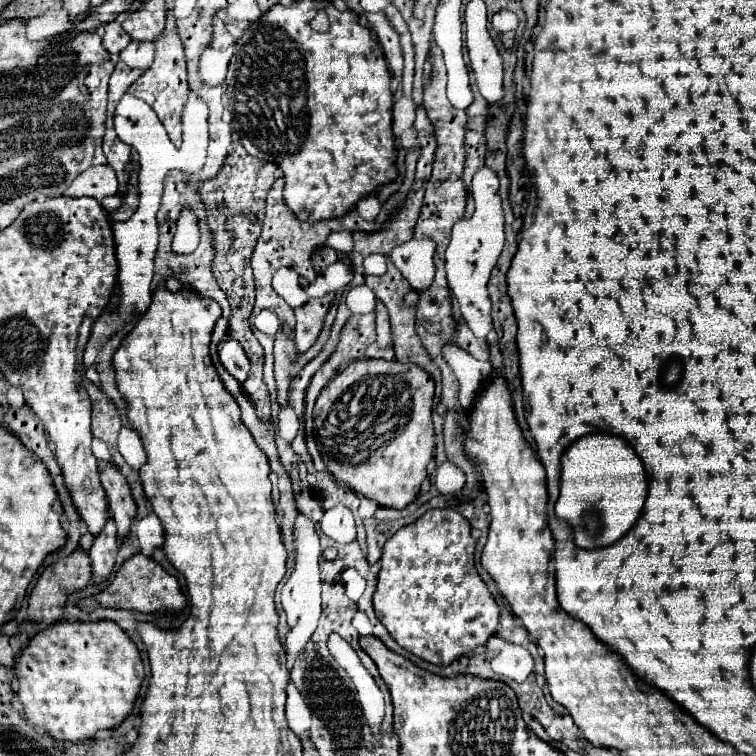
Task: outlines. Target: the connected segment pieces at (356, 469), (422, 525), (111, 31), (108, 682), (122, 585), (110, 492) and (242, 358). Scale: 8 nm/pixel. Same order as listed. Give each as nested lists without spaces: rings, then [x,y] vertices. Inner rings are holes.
[[[358,359],[350,363],[344,371],[336,373],[332,381],[320,391],[318,401],[314,405],[314,439],[318,443],[318,449],[322,453],[322,459],[328,467],[328,471],[342,483],[346,483],[352,491],[356,491],[362,497],[368,497],[376,501],[380,507],[392,507],[392,509],[404,509],[408,503],[414,501],[414,497],[420,491],[422,481],[426,479],[426,467],[432,461],[434,453],[434,427],[432,427],[432,397],[434,397],[434,381],[432,377],[416,367],[416,365],[402,365],[402,363],[388,363],[382,359]],[[386,371],[396,371],[396,373],[406,373],[405,380],[412,401],[412,411],[408,417],[408,423],[398,427],[392,441],[384,445],[380,451],[374,451],[364,463],[352,465],[348,459],[344,459],[342,445],[344,439],[348,439],[348,427],[356,425],[352,423],[352,415],[348,415],[348,421],[330,421],[330,415],[338,415],[336,405],[348,391],[358,391],[358,401],[366,405],[366,411],[370,411],[370,397],[360,395],[362,389],[362,379],[370,379],[374,375],[386,375]],[[364,397],[364,399],[362,399]]]
[[[430,509],[426,511],[418,521],[410,523],[410,525],[404,525],[400,527],[386,543],[384,543],[384,549],[382,549],[382,557],[380,557],[380,573],[378,573],[378,587],[376,587],[376,593],[374,593],[374,611],[376,611],[376,617],[382,621],[382,625],[388,629],[390,637],[400,645],[404,647],[406,651],[418,655],[420,659],[424,661],[430,661],[430,663],[436,663],[436,665],[448,665],[452,663],[454,659],[458,659],[460,655],[468,655],[472,653],[472,649],[476,645],[484,645],[488,641],[488,637],[492,637],[496,631],[498,631],[498,617],[500,617],[500,611],[498,611],[498,605],[494,601],[494,597],[490,595],[486,583],[482,581],[482,577],[478,575],[476,567],[474,567],[474,547],[476,547],[476,539],[472,537],[470,533],[470,523],[456,511],[452,509]]]
[[[106,25],[102,45],[110,53],[120,53],[130,43],[130,35],[120,25]]]
[[[108,619],[102,621],[58,621],[52,627],[36,633],[28,645],[16,655],[14,675],[20,683],[18,695],[22,703],[22,715],[32,727],[42,727],[48,735],[58,741],[80,743],[92,739],[100,729],[116,727],[132,709],[134,699],[138,697],[144,667],[136,645]]]
[[[136,553],[120,565],[120,569],[116,571],[114,577],[108,579],[106,589],[84,599],[82,605],[84,607],[108,605],[108,607],[120,607],[120,609],[138,609],[142,613],[156,613],[156,611],[180,611],[186,605],[186,599],[180,593],[180,587],[178,587],[178,581],[174,575],[166,573],[150,557]]]
[[[98,461],[98,471],[100,471],[102,487],[106,489],[106,495],[108,495],[108,503],[118,527],[118,535],[122,539],[130,531],[130,523],[136,515],[136,503],[130,495],[130,487],[126,479],[122,477],[122,473],[112,461]]]
[[[232,337],[224,339],[218,347],[218,355],[220,355],[222,365],[228,369],[228,373],[232,377],[236,377],[240,383],[244,383],[248,377],[248,371],[250,371],[250,361],[248,361],[244,349],[240,347],[240,343]]]

